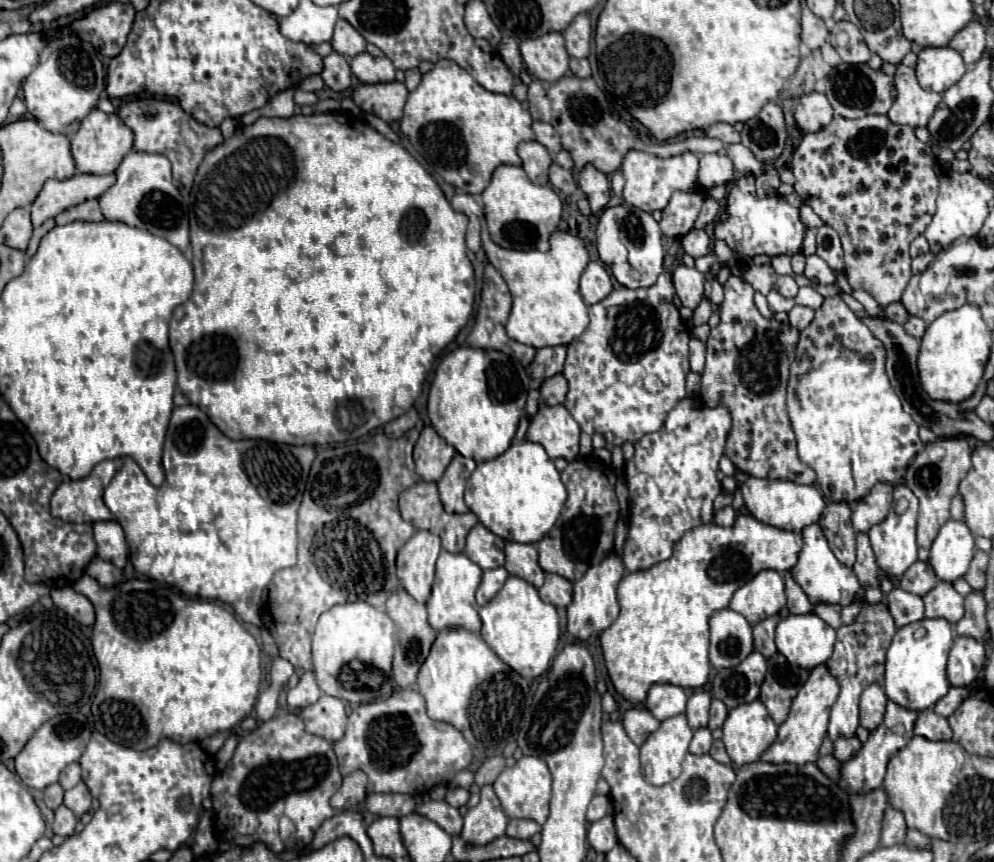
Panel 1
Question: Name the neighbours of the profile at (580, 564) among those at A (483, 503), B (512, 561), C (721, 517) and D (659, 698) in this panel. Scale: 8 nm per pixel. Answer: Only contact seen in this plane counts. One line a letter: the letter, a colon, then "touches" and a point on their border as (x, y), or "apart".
A: touches (562, 508)
B: touches (537, 560)
C: apart
D: apart

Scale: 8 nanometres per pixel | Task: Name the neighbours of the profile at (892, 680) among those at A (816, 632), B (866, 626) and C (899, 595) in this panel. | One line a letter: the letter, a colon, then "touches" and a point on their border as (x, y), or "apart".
A: apart
B: touches (886, 654)
C: touches (911, 622)

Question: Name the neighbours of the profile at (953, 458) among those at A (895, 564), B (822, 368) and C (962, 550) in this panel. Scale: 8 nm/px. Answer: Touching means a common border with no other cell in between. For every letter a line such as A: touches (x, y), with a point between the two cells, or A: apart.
A: touches (918, 510)
B: touches (910, 462)
C: touches (937, 534)

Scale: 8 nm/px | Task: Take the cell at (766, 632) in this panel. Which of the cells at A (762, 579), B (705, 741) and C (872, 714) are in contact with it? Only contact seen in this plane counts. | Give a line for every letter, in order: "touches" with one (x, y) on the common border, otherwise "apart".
A: touches (765, 618)
B: apart
C: apart

